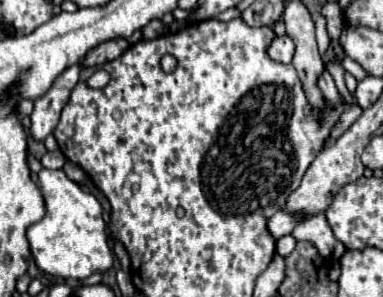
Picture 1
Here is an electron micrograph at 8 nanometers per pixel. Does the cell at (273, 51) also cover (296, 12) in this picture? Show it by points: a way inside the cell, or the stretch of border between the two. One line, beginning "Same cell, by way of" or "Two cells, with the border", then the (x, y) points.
Two cells, with the border (285, 33), (288, 34), (290, 38), (292, 38), (295, 44), (295, 54), (291, 65)

